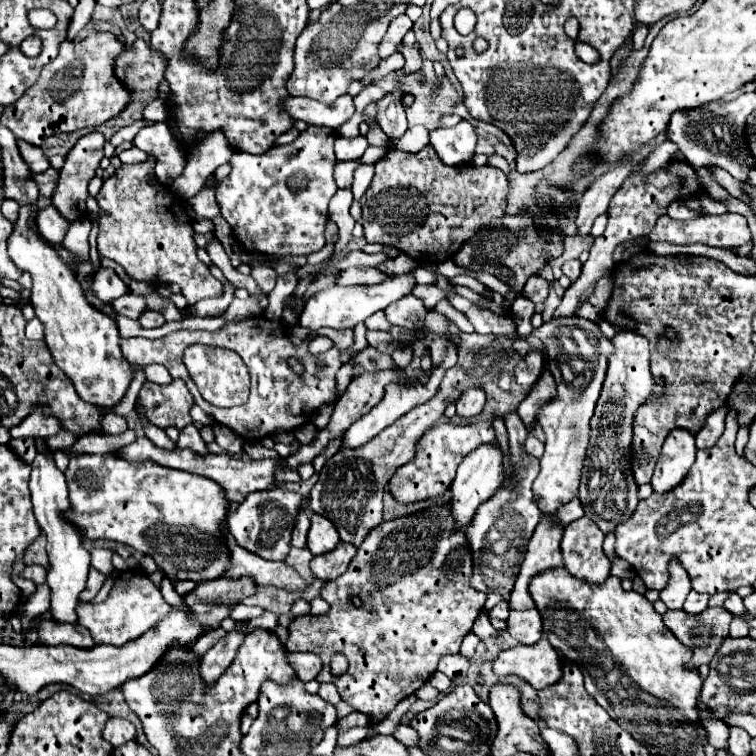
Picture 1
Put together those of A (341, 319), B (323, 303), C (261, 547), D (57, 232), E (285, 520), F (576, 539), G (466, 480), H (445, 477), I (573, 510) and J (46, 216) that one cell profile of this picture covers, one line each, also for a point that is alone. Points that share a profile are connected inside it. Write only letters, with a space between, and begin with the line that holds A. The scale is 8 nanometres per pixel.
A B
C E
D J
F
G
H
I

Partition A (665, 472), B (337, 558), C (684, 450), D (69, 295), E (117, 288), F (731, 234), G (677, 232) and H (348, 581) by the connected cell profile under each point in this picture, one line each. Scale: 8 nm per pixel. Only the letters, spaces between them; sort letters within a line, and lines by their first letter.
A C
B
D
E
F G
H

